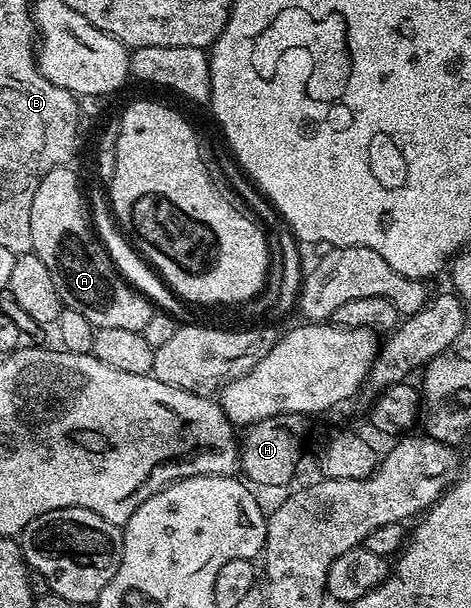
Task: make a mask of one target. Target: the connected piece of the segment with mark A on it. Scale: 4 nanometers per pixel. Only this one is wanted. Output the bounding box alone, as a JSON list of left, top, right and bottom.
[31,165,155,330]

